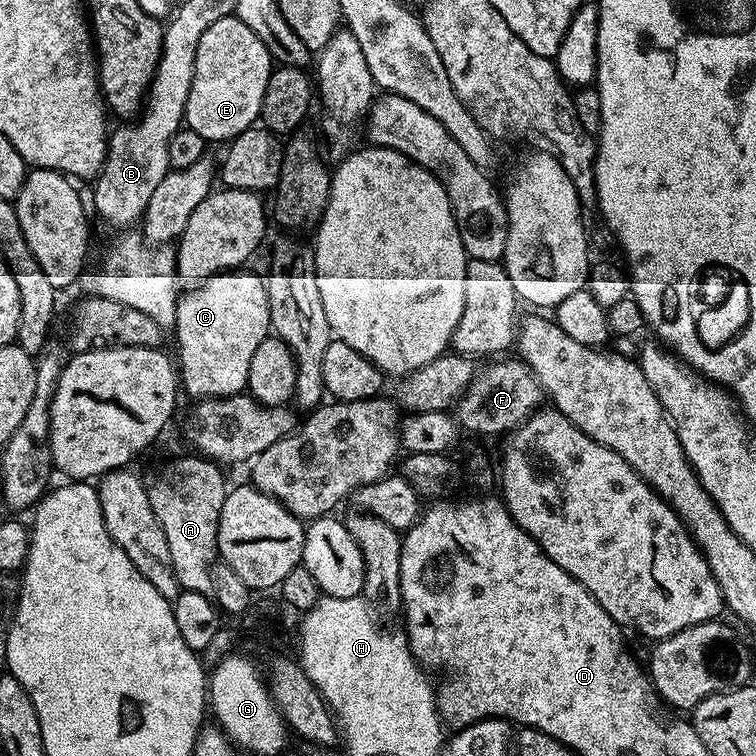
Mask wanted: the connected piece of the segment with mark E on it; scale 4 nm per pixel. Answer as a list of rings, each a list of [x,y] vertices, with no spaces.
[[[235,14],[218,18],[218,22],[210,25],[198,42],[194,58],[194,78],[190,94],[184,103],[184,124],[190,130],[194,130],[194,134],[202,134],[205,142],[232,141],[234,137],[253,127],[260,120],[266,82],[270,82],[273,71],[272,55],[266,50],[266,46],[262,46],[262,38],[258,38],[258,34],[254,34],[254,30],[246,26],[246,22],[239,20]]]

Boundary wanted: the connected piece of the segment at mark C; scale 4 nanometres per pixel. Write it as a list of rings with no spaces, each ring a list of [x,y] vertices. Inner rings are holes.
[[[248,270],[220,272],[203,286],[179,297],[176,302],[176,344],[180,347],[178,356],[178,380],[193,396],[193,401],[215,400],[225,396],[239,396],[248,387],[250,374],[250,358],[254,358],[254,350],[262,346],[262,342],[270,335],[270,306],[268,305],[268,289],[265,281],[260,280]]]

